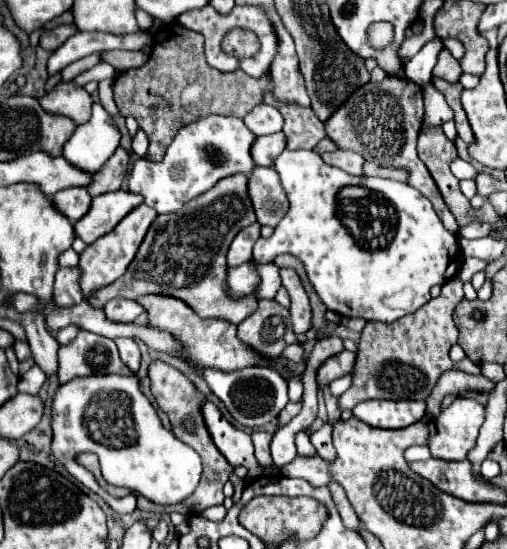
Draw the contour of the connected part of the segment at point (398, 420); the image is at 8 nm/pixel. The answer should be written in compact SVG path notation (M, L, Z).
M365 400L353 408L353 416L375 428L405 428L425 416L425 400Z

